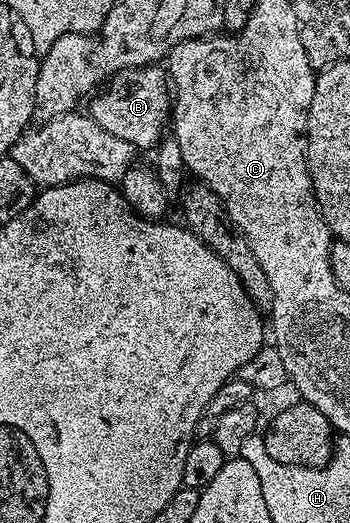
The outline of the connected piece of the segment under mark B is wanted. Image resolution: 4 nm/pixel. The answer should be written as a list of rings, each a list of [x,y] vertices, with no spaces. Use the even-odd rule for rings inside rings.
[[[161,65],[137,66],[118,70],[89,99],[88,113],[112,136],[128,140],[139,151],[154,148],[168,130],[172,118],[172,90],[168,85],[168,74]]]

